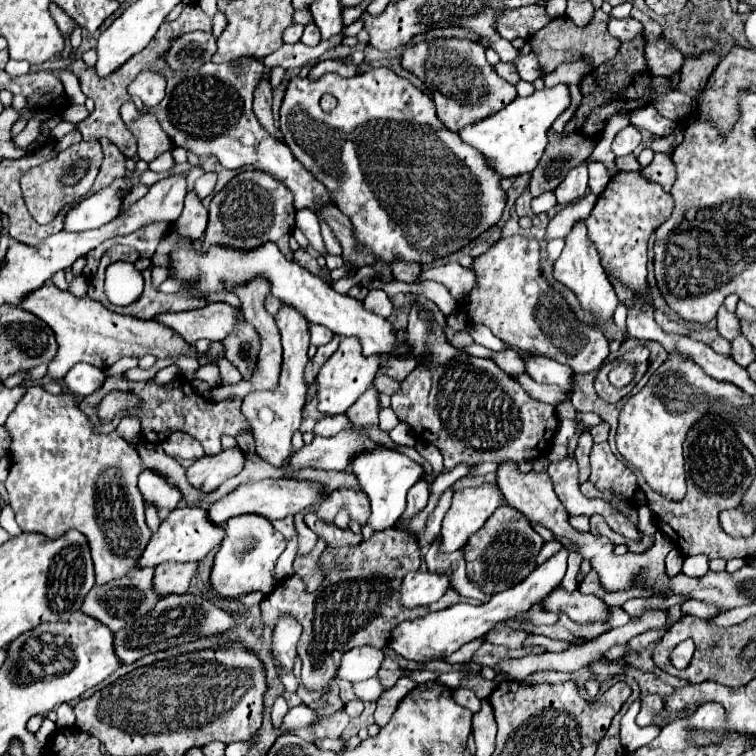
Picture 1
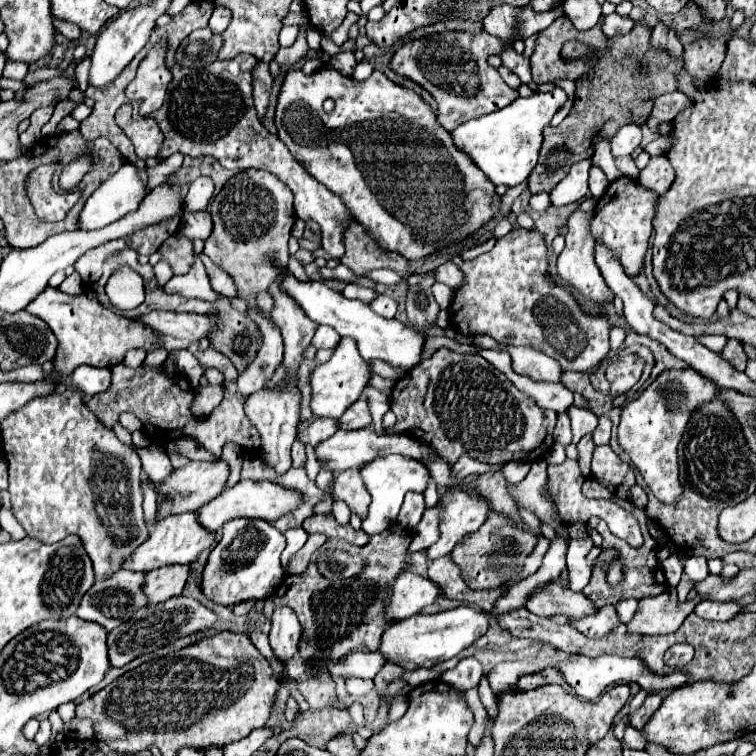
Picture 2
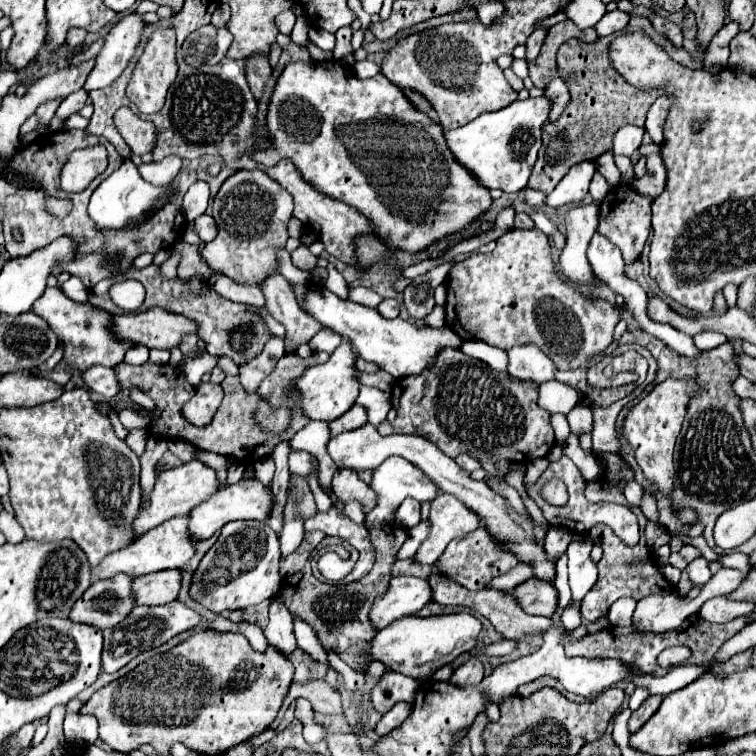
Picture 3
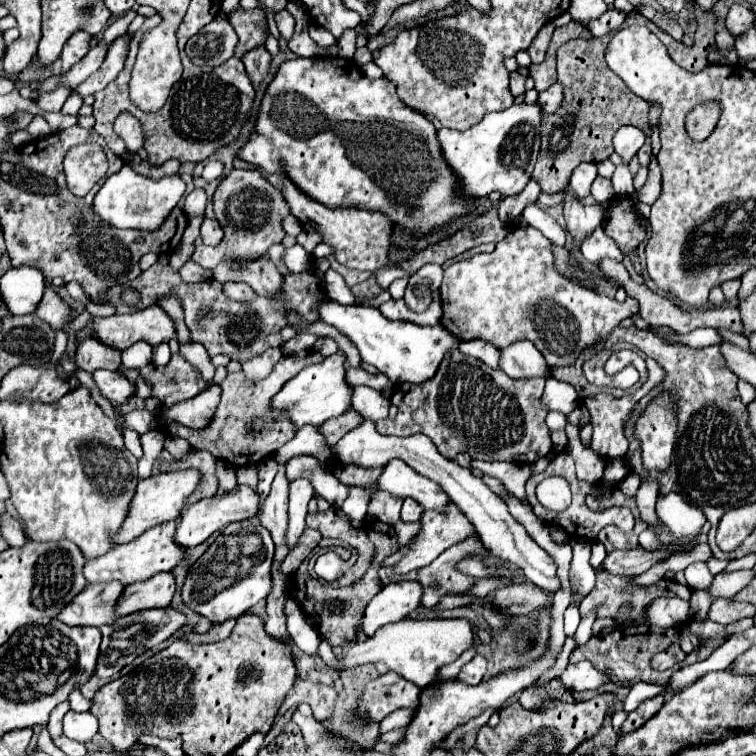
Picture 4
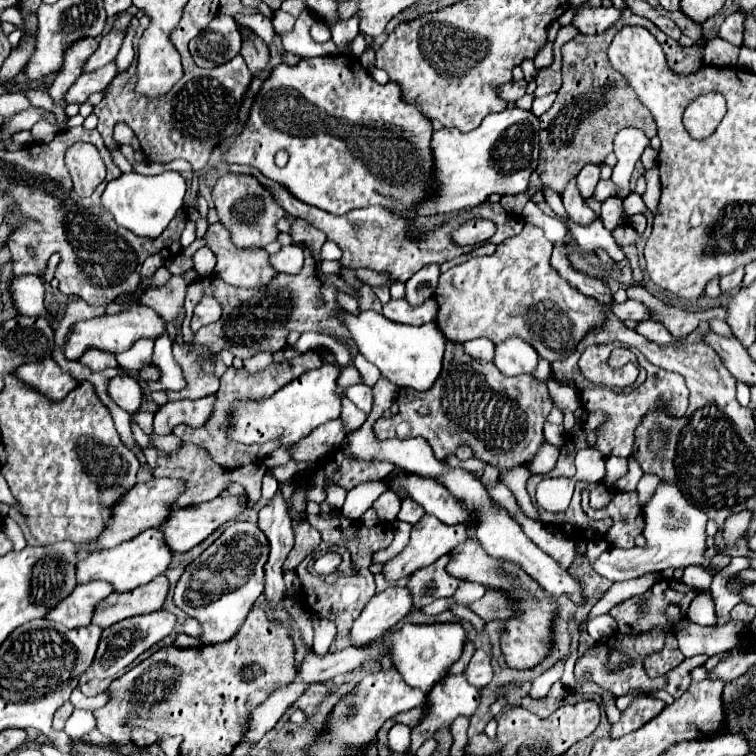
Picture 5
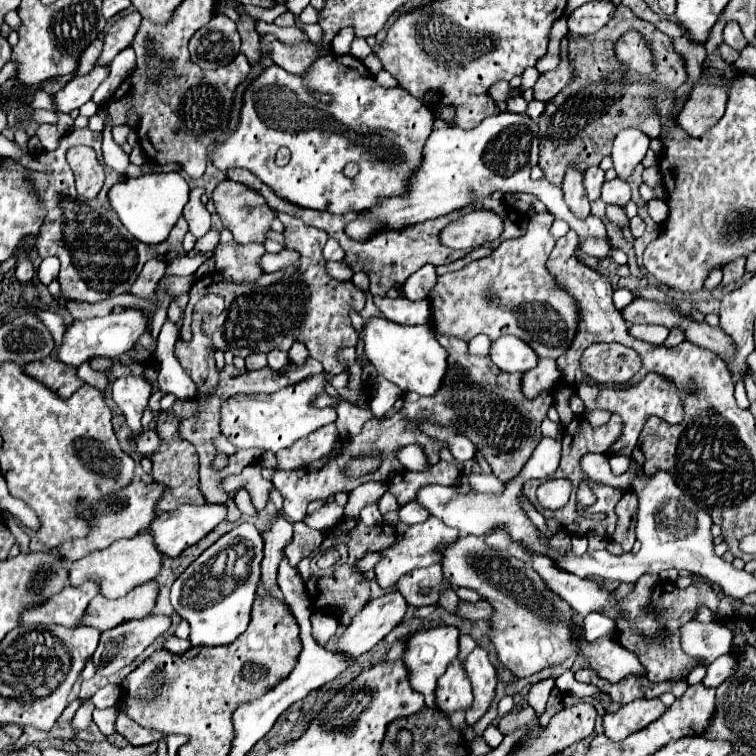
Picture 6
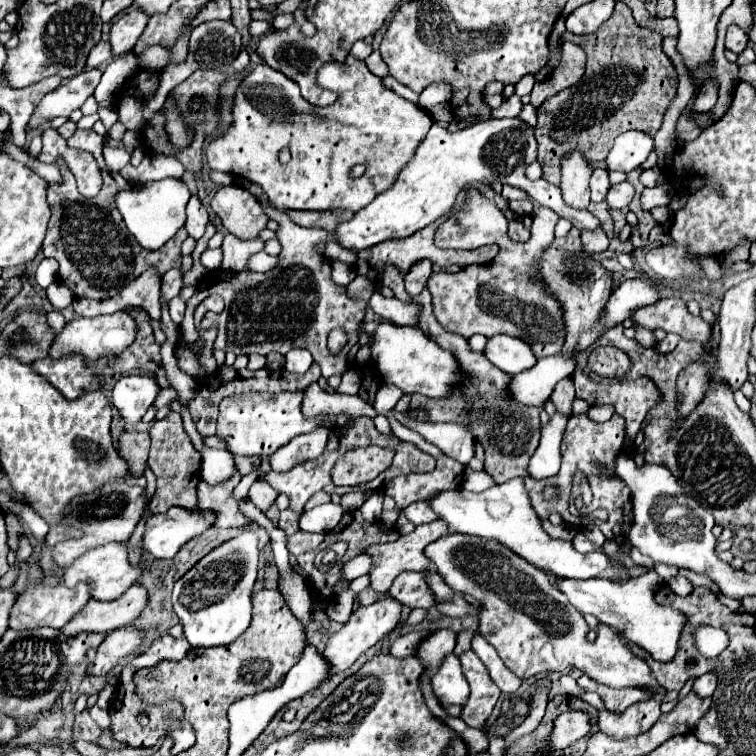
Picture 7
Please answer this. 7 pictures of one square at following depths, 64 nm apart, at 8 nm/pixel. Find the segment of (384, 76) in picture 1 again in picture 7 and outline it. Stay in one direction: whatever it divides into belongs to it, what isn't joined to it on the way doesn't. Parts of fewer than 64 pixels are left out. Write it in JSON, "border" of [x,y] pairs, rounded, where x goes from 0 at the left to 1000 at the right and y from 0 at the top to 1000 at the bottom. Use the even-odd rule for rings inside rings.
{"border":[[[460,74],[458,82],[434,82],[429,85],[421,98],[418,108],[426,116],[434,116],[447,124],[447,132],[439,140],[413,140],[397,127],[397,116],[389,106],[381,106],[373,95],[354,90],[352,85],[339,87],[317,111],[310,127],[310,164],[304,172],[275,190],[272,206],[280,225],[312,230],[331,235],[333,241],[344,243],[347,251],[354,257],[357,267],[368,278],[466,278],[474,280],[476,275],[487,272],[503,254],[519,249],[524,233],[534,217],[550,201],[556,185],[566,177],[571,167],[571,153],[550,140],[548,135],[526,127],[521,119],[508,116],[505,106],[495,101],[481,79]],[[373,196],[384,196],[386,212],[381,217],[368,214],[368,201]],[[468,217],[481,217],[484,228],[476,235],[463,233],[463,222]]]}

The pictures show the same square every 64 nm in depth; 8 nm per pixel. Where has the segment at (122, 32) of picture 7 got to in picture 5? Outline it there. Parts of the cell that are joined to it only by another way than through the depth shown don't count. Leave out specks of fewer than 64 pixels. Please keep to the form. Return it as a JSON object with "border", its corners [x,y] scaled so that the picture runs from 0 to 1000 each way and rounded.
{"border":[[[143,42],[140,48],[135,48],[132,61],[130,61],[127,69],[114,79],[108,98],[124,95],[124,93],[140,87],[146,79],[151,79],[153,71],[156,71],[156,66],[159,66],[159,61],[161,61],[161,53],[164,53],[164,45],[159,45],[159,42]]]}

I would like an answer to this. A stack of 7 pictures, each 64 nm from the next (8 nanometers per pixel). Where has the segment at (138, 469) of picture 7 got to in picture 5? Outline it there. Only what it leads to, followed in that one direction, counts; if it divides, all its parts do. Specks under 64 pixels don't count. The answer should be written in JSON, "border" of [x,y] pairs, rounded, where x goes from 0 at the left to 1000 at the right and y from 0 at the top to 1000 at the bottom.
{"border":[[[201,574],[201,587],[206,593],[217,595],[220,601],[233,601],[238,595],[241,582],[235,577],[230,577],[230,574],[222,574],[222,577],[206,577],[206,574]]]}

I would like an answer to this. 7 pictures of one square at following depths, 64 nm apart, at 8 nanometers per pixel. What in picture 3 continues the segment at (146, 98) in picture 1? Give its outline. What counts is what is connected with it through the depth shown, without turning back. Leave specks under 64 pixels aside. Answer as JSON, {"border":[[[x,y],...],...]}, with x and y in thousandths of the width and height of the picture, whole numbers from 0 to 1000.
{"border":[[[206,40],[190,61],[190,71],[185,74],[175,106],[167,116],[167,127],[177,135],[185,151],[204,151],[217,140],[217,130],[228,108],[233,106],[233,48],[228,40]]]}

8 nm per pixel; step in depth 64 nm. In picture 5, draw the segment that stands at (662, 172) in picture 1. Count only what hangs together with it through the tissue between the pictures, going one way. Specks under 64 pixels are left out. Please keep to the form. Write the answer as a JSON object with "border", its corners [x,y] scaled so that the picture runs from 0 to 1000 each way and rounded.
{"border":[[[860,222],[854,225],[854,254],[849,257],[849,265],[852,270],[857,272],[857,278],[865,283],[868,272],[870,272],[870,265],[873,265],[873,235],[870,235],[870,222]]]}

